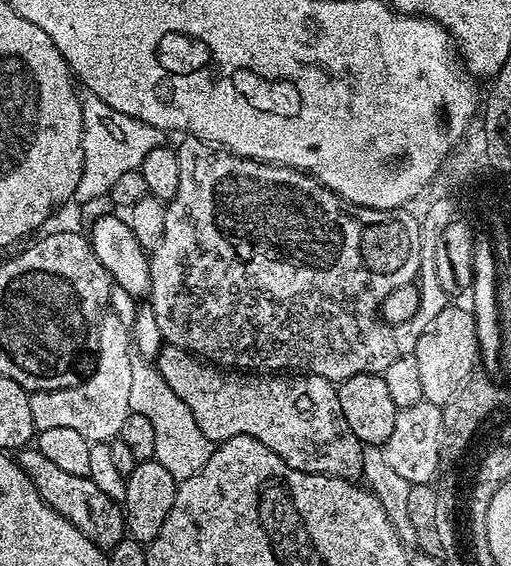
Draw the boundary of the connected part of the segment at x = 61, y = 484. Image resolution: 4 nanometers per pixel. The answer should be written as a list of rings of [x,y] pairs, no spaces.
[[[37,449],[19,450],[16,458],[24,473],[28,473],[32,485],[36,485],[36,489],[42,494],[42,500],[52,509],[56,509],[56,513],[72,521],[72,525],[76,525],[76,529],[80,529],[80,533],[84,533],[84,537],[88,537],[95,545],[109,549],[121,539],[127,538],[123,508],[112,497],[108,497],[108,493],[104,493],[89,475],[76,477],[76,473],[56,469],[56,465],[52,465],[52,461],[48,461],[48,457],[44,457],[44,453]]]

